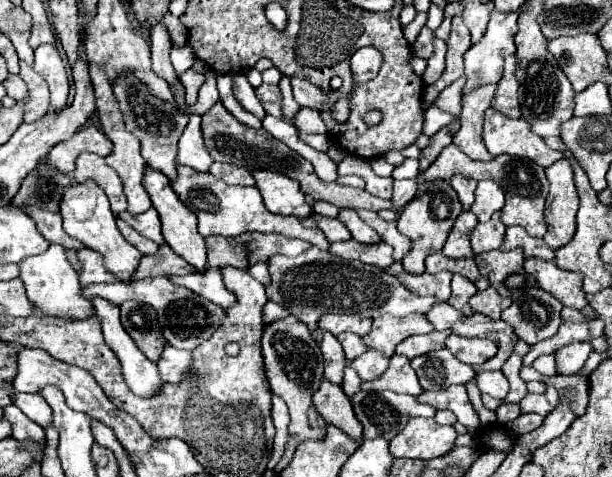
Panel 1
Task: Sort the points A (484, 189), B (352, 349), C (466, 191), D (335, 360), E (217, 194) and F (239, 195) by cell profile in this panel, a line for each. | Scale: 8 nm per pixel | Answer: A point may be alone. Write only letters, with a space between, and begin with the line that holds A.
A
B
C
D
E F

